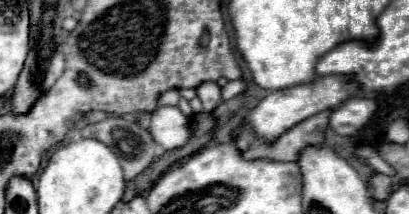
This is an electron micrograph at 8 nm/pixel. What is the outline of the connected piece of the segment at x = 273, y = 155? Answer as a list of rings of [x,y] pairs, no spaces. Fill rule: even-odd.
[[[322,111],[290,131],[286,131],[278,141],[272,145],[264,145],[260,141],[252,141],[250,149],[244,153],[246,159],[270,159],[270,161],[298,161],[300,151],[308,145],[324,145],[326,143],[326,129],[330,121],[330,111]]]

